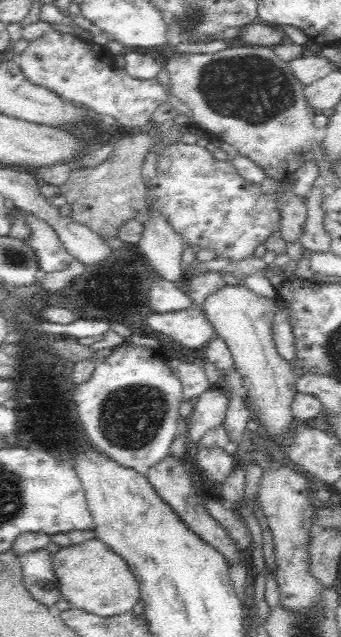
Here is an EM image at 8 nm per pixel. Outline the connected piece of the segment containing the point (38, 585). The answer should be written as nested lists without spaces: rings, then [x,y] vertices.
[[[47,548],[18,556],[22,571],[23,585],[29,590],[31,596],[41,604],[51,607],[60,597],[58,579],[56,578],[52,553]]]

